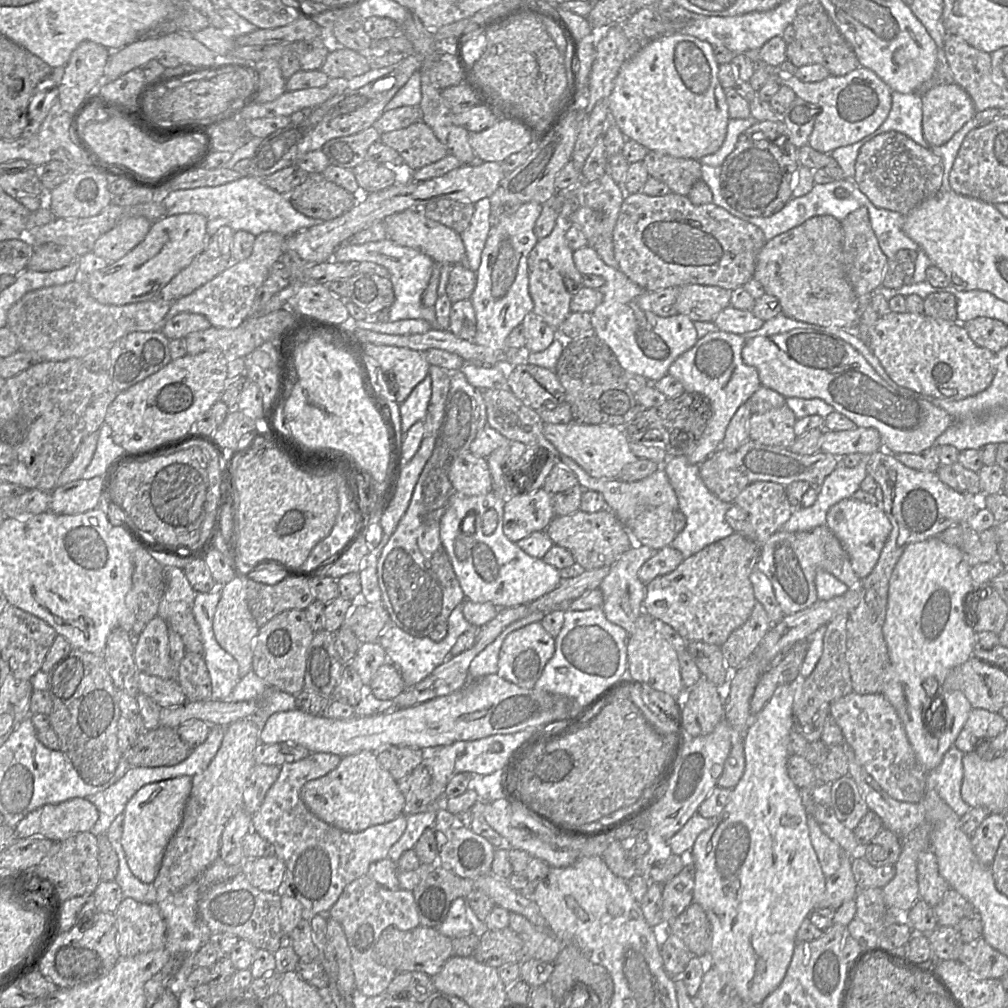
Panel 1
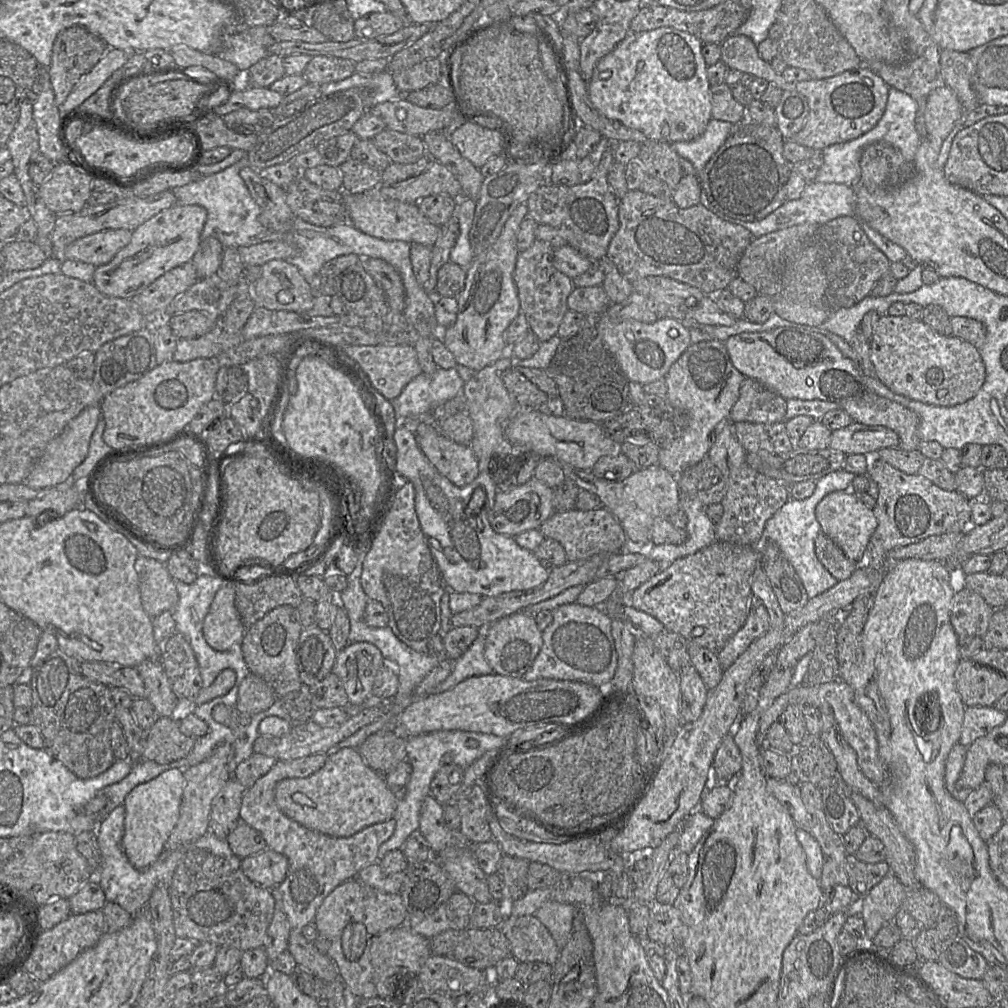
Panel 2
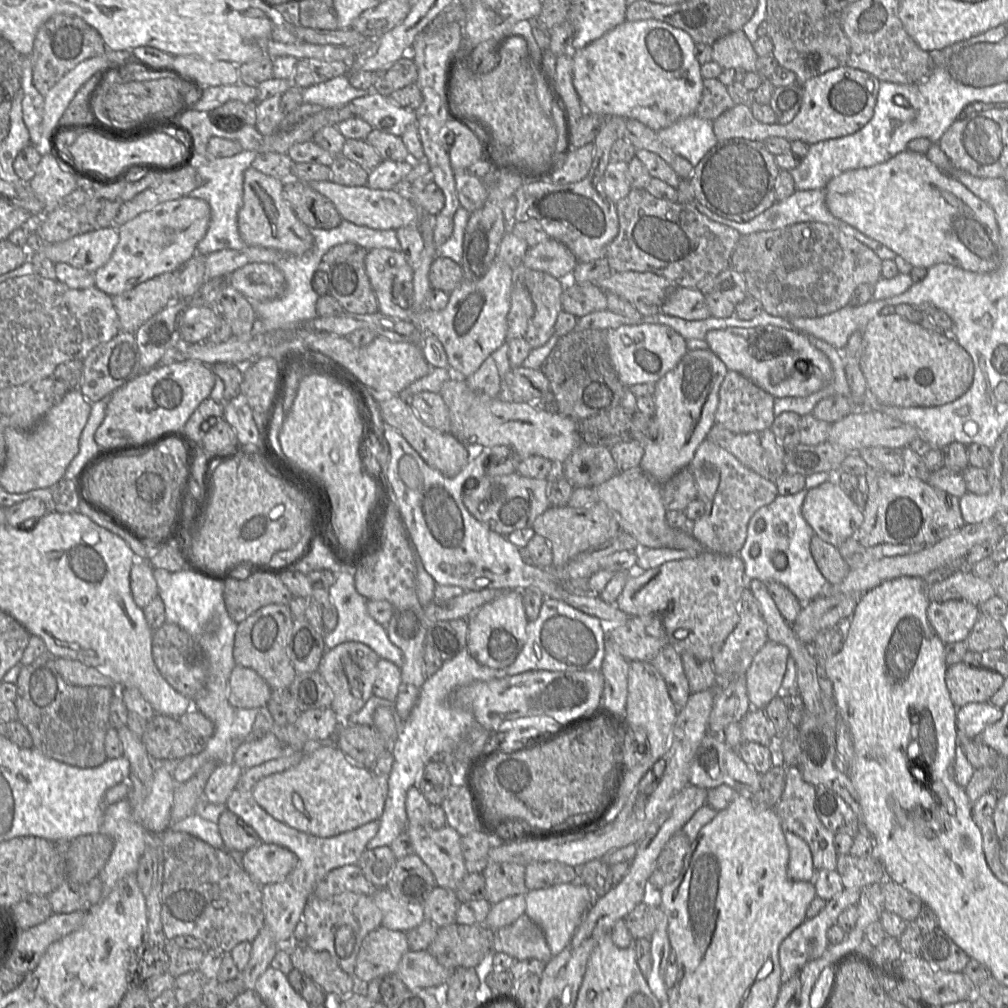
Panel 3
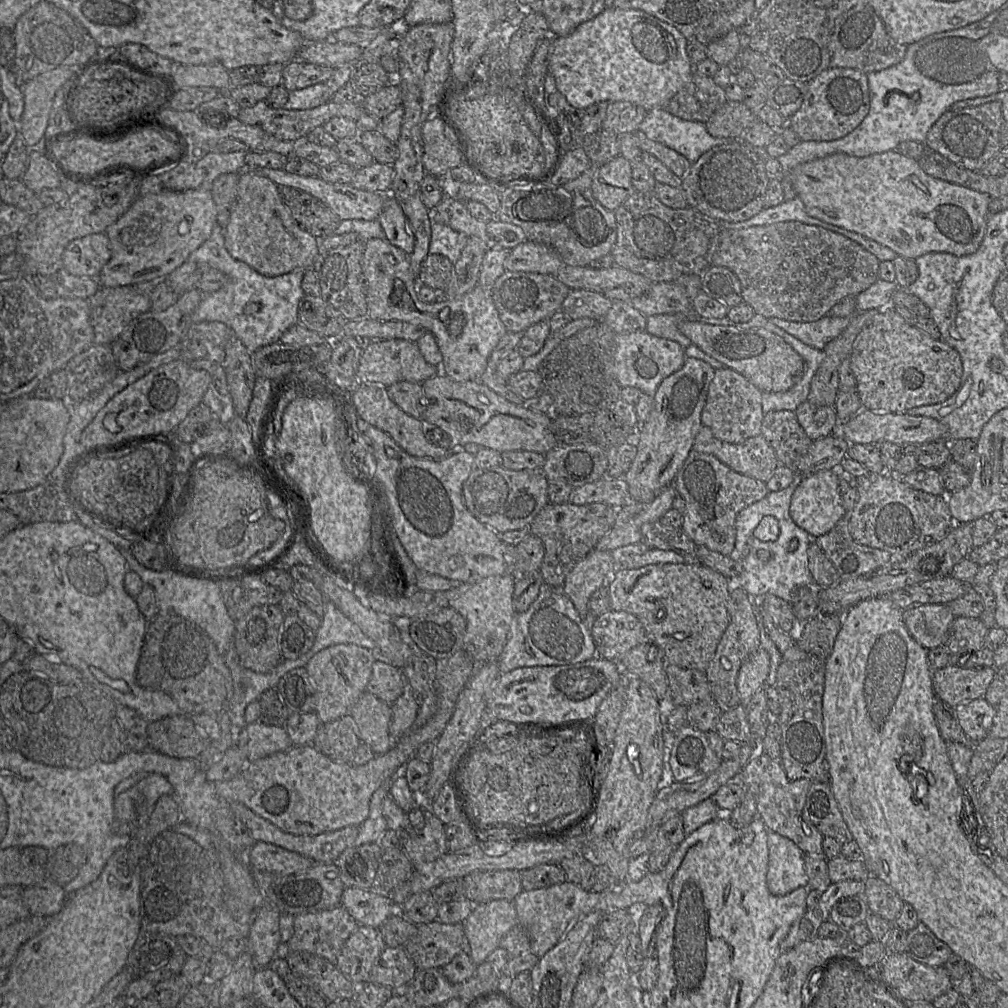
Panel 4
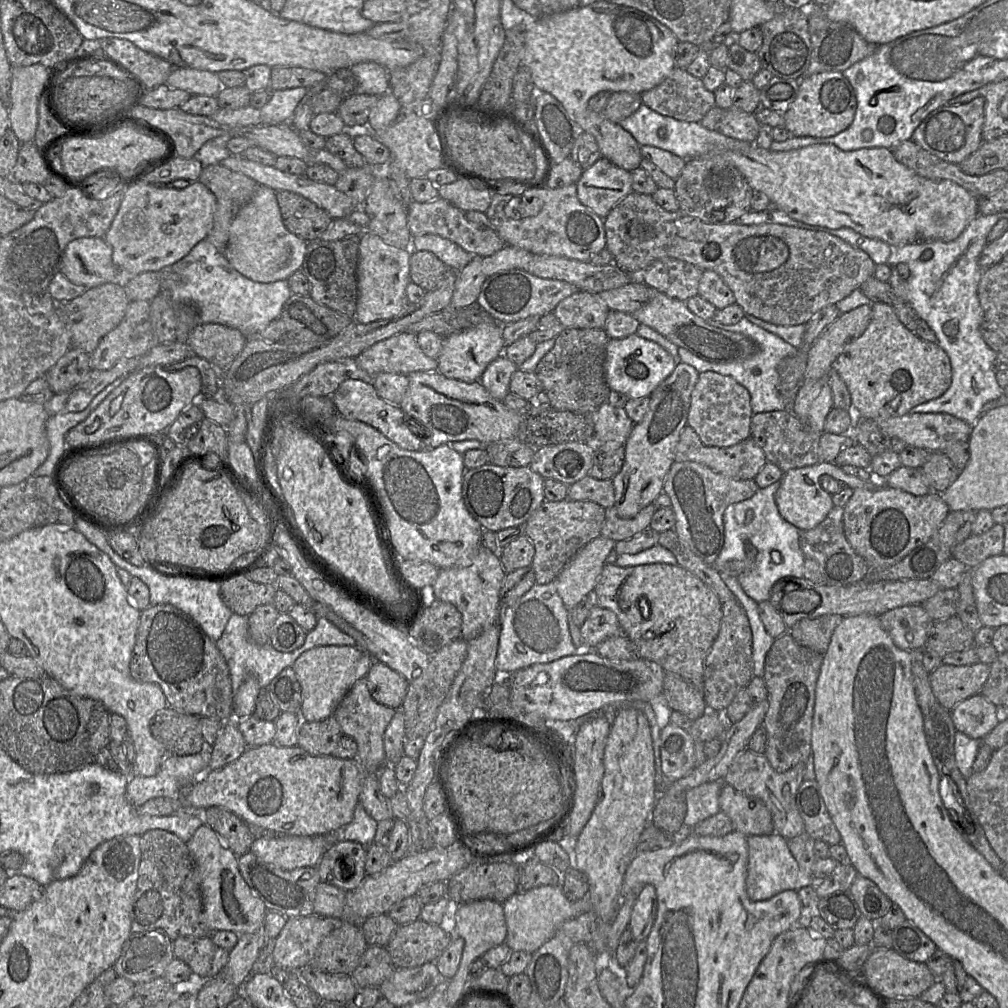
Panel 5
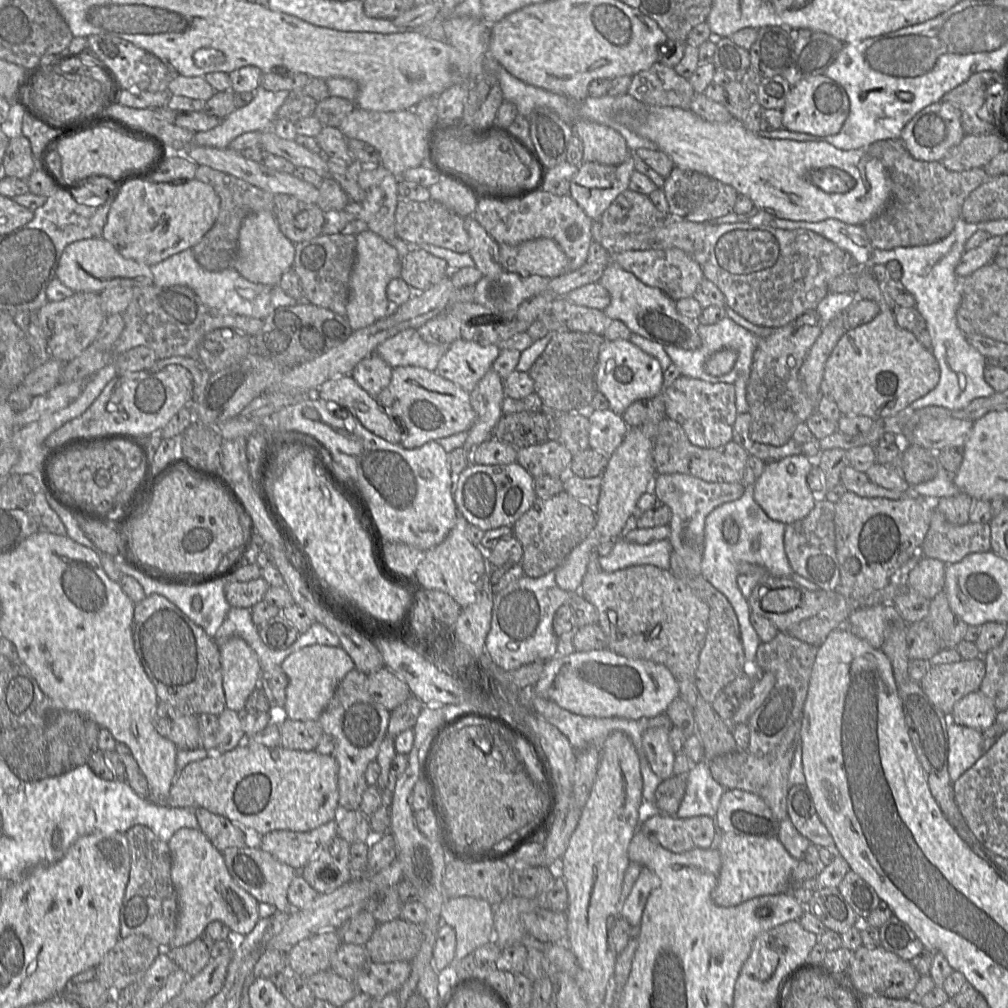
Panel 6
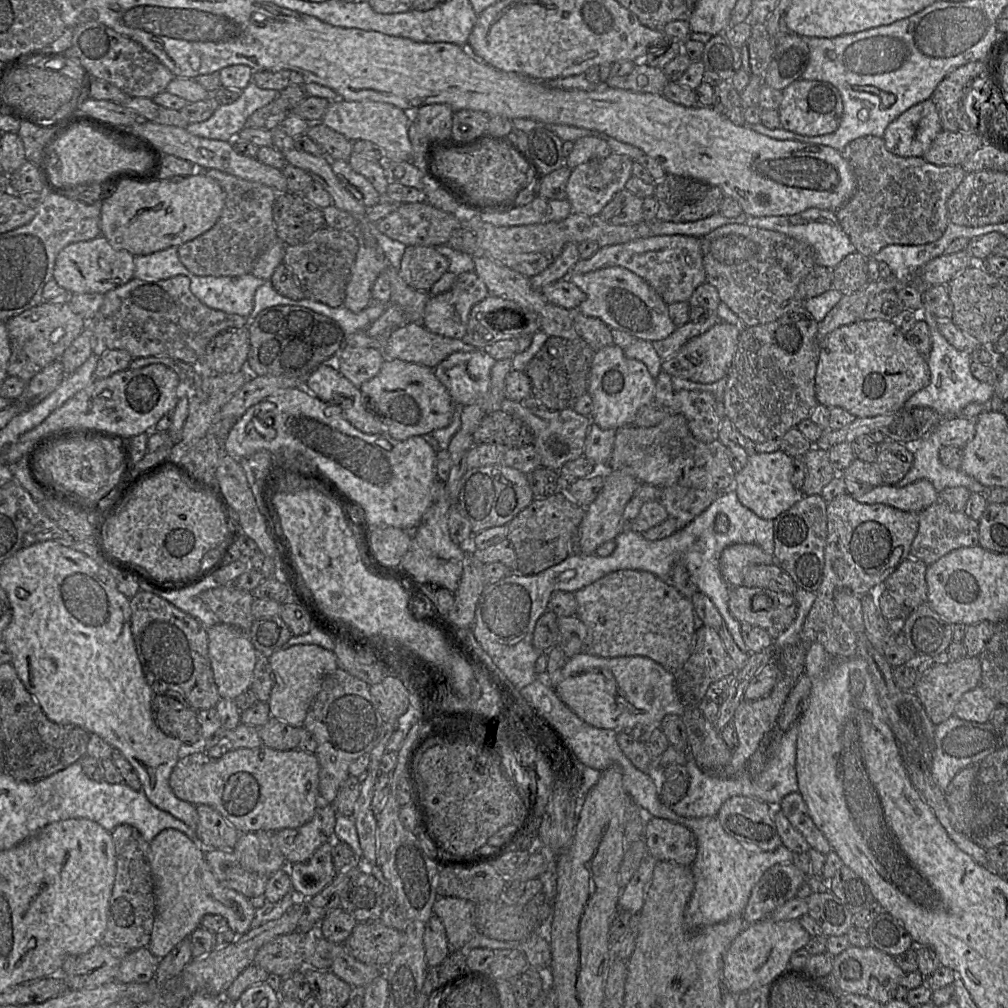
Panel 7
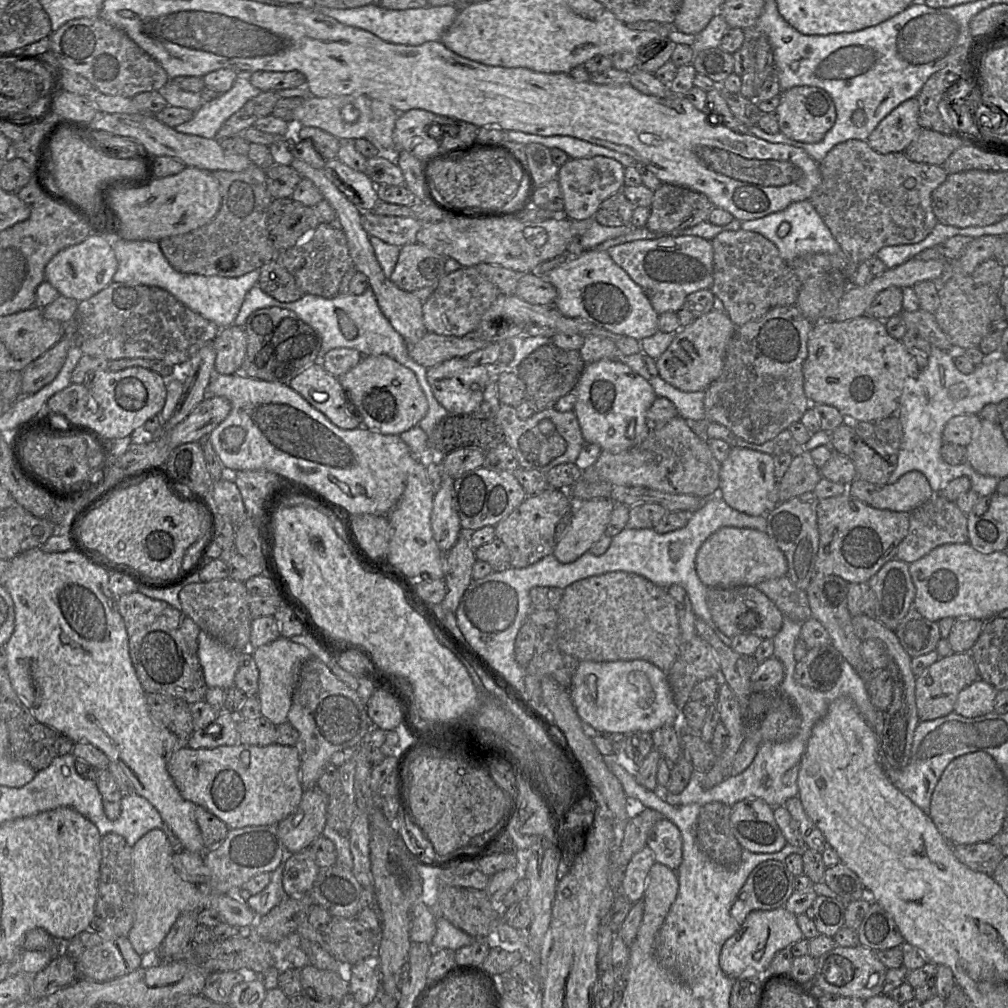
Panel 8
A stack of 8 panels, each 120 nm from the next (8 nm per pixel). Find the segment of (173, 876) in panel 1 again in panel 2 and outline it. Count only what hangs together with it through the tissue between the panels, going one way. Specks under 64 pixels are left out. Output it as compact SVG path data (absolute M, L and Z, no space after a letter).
M228 742L218 745L211 756L205 761L184 771L186 786L180 805L180 817L177 825L165 844L165 850L175 850L178 847L194 843L210 830L210 812L214 797L232 777L228 764L234 757L234 747Z

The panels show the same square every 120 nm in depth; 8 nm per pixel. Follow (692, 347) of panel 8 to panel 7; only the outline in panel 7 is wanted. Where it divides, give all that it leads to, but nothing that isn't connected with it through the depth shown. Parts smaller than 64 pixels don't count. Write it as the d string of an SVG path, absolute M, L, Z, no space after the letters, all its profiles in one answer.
M720 322L708 331L689 339L674 355L662 361L661 369L670 376L678 376L699 383L712 383L727 375L740 336L740 329L728 322Z

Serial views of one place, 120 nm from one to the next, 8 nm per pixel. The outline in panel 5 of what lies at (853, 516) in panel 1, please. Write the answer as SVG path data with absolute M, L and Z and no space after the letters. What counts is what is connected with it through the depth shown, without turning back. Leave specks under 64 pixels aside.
M820 460L813 465L791 469L785 472L780 480L780 487L775 494L775 502L782 518L800 531L806 531L816 527L826 518L834 506L832 495L826 492L819 482L820 476L824 474L843 481L847 487L853 490L856 488L875 489L883 485L881 480L874 477L871 477L868 481L864 481L845 473L841 466L836 465L834 462L830 463Z

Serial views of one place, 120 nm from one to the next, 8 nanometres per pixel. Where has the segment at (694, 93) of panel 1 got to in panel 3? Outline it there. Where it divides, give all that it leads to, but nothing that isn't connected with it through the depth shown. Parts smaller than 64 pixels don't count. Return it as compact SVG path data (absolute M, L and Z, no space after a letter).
M655 19L639 20L633 22L626 20L584 48L571 50L573 57L573 85L579 96L582 106L586 112L600 114L603 116L616 115L637 120L654 131L669 127L683 117L694 115L702 97L704 80L701 75L701 64L698 62L694 53L695 44L696 43L691 36L684 30L675 28L665 22Z

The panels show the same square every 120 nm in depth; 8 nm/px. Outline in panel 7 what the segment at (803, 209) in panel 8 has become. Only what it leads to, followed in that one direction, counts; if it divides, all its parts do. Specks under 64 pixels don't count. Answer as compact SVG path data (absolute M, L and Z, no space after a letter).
M809 208L790 216L748 216L745 224L751 227L780 232L809 244L815 253L815 264L828 269L835 268L844 257L856 252L849 237L842 230L835 213L830 210Z

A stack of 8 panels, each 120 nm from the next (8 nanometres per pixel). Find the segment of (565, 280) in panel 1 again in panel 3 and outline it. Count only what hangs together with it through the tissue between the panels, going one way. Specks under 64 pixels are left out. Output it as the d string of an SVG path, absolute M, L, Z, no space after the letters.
M523 265L515 269L515 279L526 286L534 304L534 315L524 338L535 349L545 345L555 333L558 314L563 310L562 293L566 281Z

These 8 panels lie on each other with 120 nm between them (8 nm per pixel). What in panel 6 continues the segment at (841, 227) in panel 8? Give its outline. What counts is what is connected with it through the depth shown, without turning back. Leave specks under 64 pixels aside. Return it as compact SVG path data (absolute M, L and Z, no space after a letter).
M900 139L876 141L865 150L869 155L881 161L890 182L890 200L887 206L863 225L872 247L878 250L924 246L944 239L960 219L961 207L965 199L989 178L983 168L955 172L946 169L941 162L917 160L911 156Z

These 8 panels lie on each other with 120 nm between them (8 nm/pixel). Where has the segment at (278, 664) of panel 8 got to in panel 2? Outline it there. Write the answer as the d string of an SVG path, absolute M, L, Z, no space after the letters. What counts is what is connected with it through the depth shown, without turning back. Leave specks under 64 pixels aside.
M368 642L348 644L337 652L332 673L343 683L350 706L360 706L372 695L374 679L383 661L380 650Z

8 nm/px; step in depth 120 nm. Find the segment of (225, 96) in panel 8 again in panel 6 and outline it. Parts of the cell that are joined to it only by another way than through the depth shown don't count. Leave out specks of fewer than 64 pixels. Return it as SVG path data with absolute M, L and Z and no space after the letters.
M261 86L255 90L253 100L244 107L236 108L211 130L200 131L194 134L193 144L198 146L224 149L239 135L251 131L265 131L271 129L277 119L277 112L287 99L289 91L268 91Z

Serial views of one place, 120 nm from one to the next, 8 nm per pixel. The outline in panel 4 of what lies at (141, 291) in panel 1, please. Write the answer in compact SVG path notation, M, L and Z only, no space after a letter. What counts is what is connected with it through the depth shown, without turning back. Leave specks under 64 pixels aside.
M197 188L137 197L129 209L105 231L110 242L111 258L97 277L100 287L113 288L164 280L209 238L216 224L216 206L210 190Z

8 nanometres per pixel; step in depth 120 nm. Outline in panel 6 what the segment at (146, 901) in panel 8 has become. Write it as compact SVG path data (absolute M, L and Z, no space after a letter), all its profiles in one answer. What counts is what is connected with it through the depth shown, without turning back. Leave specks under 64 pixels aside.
M181 828L167 842L171 858L171 879L178 897L178 918L167 948L187 945L204 934L212 921L221 921L235 934L247 935L257 924L259 902L236 884L226 867L222 852L199 830Z

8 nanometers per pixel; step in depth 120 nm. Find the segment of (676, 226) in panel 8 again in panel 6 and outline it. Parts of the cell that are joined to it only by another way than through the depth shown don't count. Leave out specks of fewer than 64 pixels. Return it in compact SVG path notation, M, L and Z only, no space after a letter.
M677 167L665 178L662 189L668 202L669 214L695 223L708 222L733 212L738 196L738 192L730 185L700 172Z

